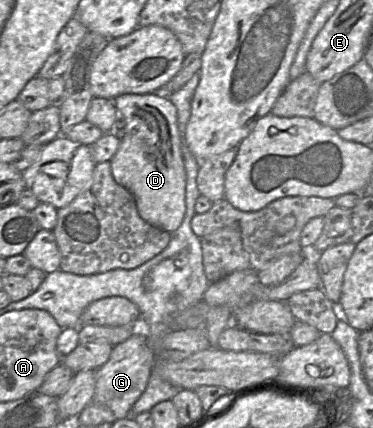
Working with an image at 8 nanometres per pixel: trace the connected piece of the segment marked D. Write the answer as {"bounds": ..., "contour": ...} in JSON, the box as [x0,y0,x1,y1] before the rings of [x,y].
{"bounds":[110,93,186,233],"contour":[[[156,93],[123,94],[113,101],[126,122],[125,136],[110,160],[113,178],[133,195],[143,220],[172,233],[182,224],[186,211],[186,171],[177,109],[167,96]]]}

